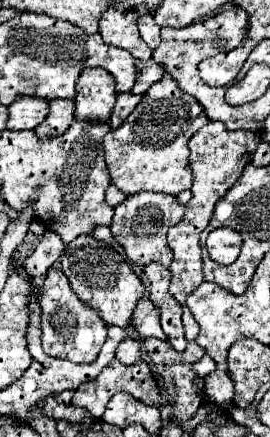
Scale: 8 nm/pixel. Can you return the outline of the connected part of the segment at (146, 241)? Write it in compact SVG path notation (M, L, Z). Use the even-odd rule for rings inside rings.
M140 192L128 196L120 206L114 208L112 218L112 234L116 236L116 242L126 250L128 258L134 264L148 264L148 262L160 262L162 266L170 266L172 262L172 250L166 242L166 232L170 226L178 224L178 220L184 216L186 206L180 204L170 194L156 194L156 192Z

